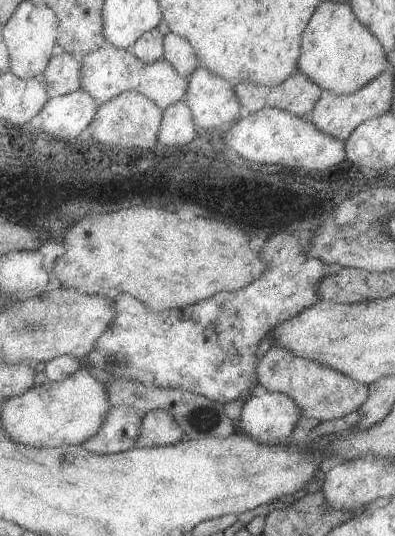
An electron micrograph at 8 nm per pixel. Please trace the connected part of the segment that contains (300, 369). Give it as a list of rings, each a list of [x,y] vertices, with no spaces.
[[[271,346],[258,362],[258,377],[266,392],[280,392],[290,396],[302,411],[303,417],[317,419],[321,422],[341,418],[347,413],[357,410],[368,397],[368,385],[352,381],[349,377],[339,371],[334,371],[331,367],[319,364],[315,360],[292,355],[285,348],[277,346]]]

